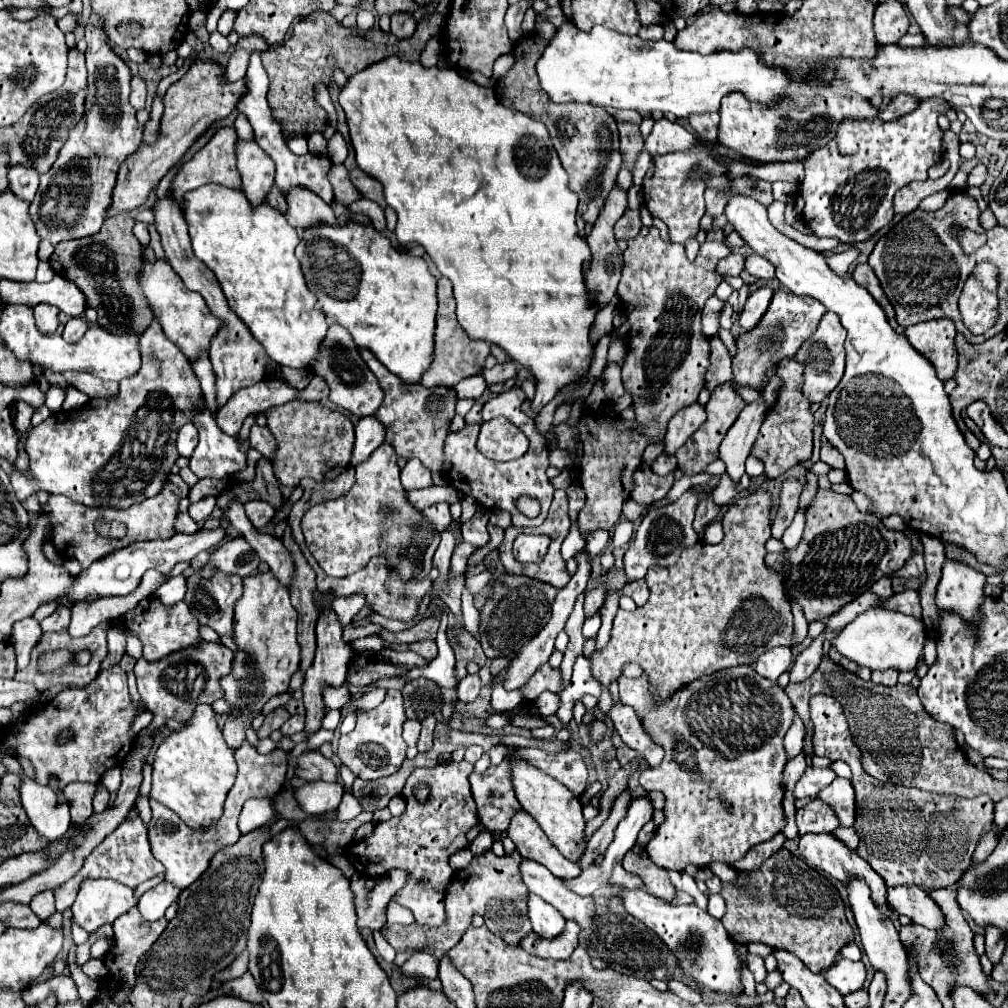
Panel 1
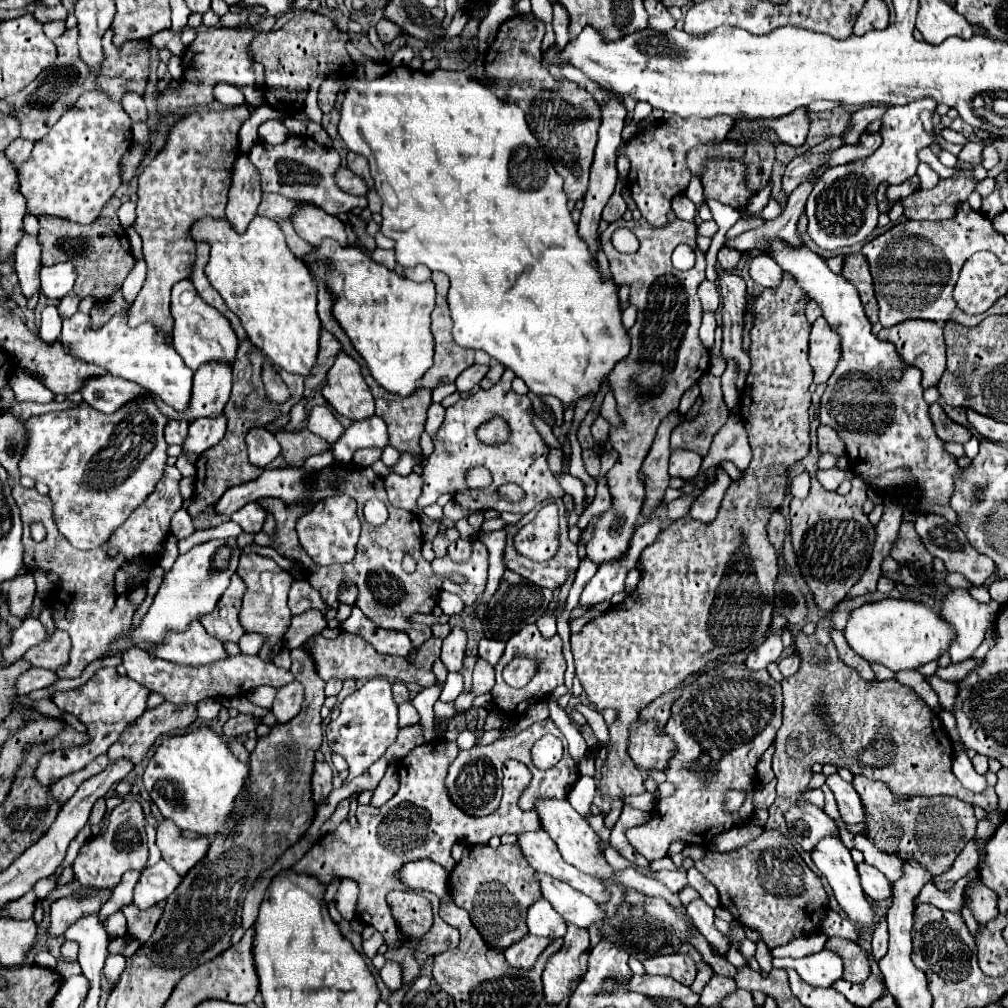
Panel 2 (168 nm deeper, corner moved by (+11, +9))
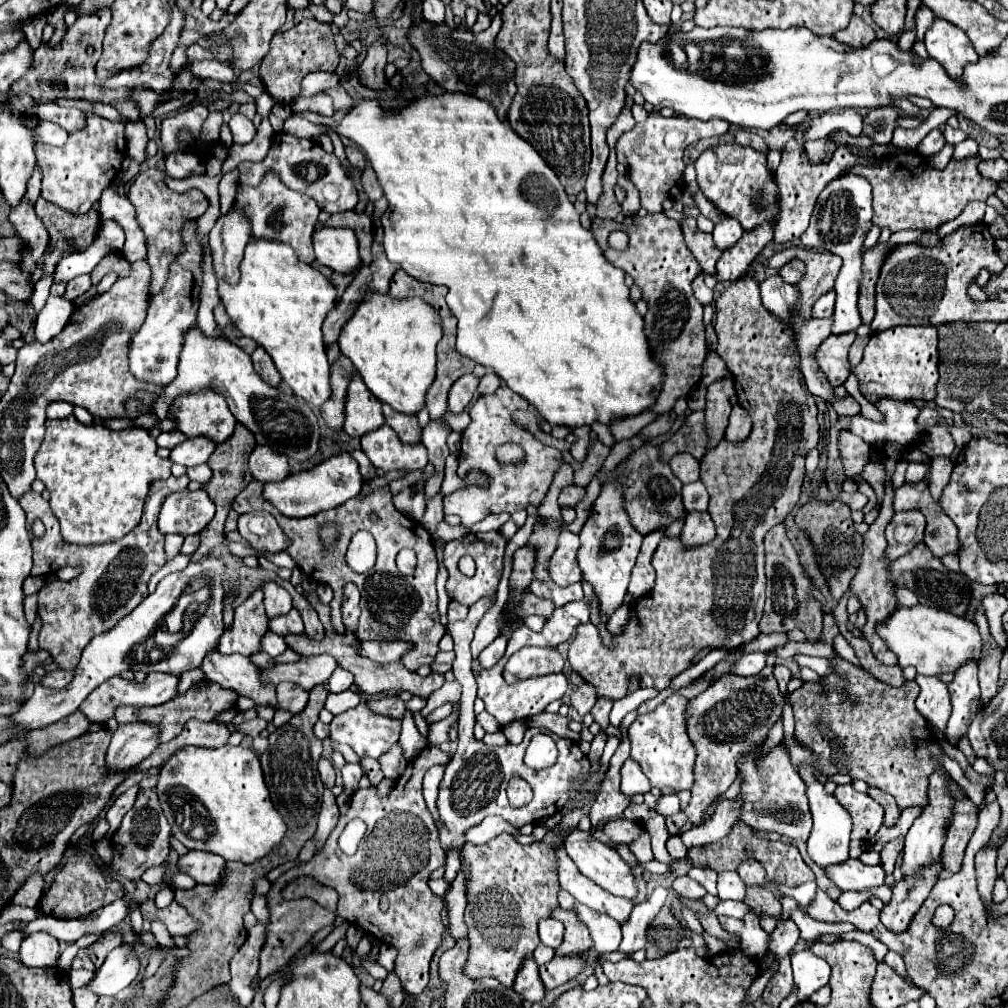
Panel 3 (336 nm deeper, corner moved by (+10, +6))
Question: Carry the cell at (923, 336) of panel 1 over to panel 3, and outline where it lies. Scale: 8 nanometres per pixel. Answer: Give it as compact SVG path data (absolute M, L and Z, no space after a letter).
M931 325L921 327L895 327L873 333L865 345L863 359L851 371L859 379L859 391L867 401L899 399L899 401L933 401L937 387L937 329Z

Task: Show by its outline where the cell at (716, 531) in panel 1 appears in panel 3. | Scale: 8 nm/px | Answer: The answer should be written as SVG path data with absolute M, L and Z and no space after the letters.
M687 513L683 531L679 535L681 545L685 549L693 549L699 545L705 545L715 537L715 525L709 513Z

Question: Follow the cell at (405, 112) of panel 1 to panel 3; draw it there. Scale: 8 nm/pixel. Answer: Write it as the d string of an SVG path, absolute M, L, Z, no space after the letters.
M445 93L437 97L421 97L405 109L401 109L399 113L381 111L379 105L375 105L377 115L363 115L361 109L363 107L355 107L349 115L345 115L337 125L337 133L345 139L351 139L367 153L377 173L377 179L385 191L385 197L389 199L389 209L381 217L384 231L383 247L387 259L401 265L411 277L419 281L449 287L449 307L453 315L459 319L457 351L483 367L491 367L503 379L503 383L511 391L521 395L525 401L529 401L529 405L535 407L537 415L545 419L549 425L563 425L569 429L583 425L591 427L597 421L609 425L615 419L639 415L647 411L651 405L655 405L663 385L663 363L651 355L647 337L643 333L645 321L637 313L635 303L629 297L625 273L623 269L615 269L605 259L603 249L599 249L593 233L581 227L579 213L567 199L561 181L545 165L541 155L527 141L523 141L507 121L501 121L487 101L471 95Z

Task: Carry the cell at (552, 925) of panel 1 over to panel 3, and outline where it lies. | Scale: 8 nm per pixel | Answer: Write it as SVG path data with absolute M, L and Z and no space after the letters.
M547 917L547 919L543 919L543 921L539 923L541 943L547 945L547 947L551 947L551 949L557 949L557 947L561 945L561 941L563 941L563 931L565 931L565 929L563 929L563 923L557 921L557 919Z

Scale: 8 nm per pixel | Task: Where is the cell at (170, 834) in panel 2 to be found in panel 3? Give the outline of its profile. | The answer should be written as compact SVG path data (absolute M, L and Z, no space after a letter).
M189 851L187 855L179 857L179 867L197 883L223 883L223 877L227 875L227 861L205 851Z

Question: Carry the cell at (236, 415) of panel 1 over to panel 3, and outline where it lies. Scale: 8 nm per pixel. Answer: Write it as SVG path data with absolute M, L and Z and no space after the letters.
M197 437L197 439L187 439L183 441L181 445L177 445L169 459L173 463L181 463L181 465L187 465L187 467L193 467L193 465L201 465L201 463L207 463L209 455L215 451L215 445L213 441L207 441L205 437Z

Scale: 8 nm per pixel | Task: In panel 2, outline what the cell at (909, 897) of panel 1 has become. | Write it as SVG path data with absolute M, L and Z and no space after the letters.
M862 862L858 864L858 874L862 890L868 898L878 902L878 900L890 900L894 896L894 884L890 884L890 880L878 868Z

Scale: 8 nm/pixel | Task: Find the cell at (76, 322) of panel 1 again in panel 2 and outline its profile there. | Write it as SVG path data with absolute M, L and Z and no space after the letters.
M70 292L68 296L64 296L64 298L60 300L60 304L58 304L60 316L62 316L62 318L74 316L74 314L78 312L78 302L80 302L80 298L78 298L74 292Z

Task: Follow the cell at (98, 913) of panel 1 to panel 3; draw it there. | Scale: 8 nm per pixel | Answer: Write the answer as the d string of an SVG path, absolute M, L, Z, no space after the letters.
M31 933L23 939L19 959L25 967L57 967L59 941L49 933Z

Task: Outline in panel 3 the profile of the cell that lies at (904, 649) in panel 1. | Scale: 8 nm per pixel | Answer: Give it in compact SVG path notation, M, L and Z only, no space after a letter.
M917 605L911 609L899 607L885 623L877 627L877 631L887 641L889 649L899 657L899 665L911 665L921 675L955 673L967 661L983 659L983 637L979 627L965 617L957 617L929 605Z

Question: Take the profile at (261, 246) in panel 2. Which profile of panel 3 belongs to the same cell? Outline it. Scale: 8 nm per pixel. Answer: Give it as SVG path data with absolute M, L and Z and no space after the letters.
M253 239L247 245L243 263L241 263L241 279L237 285L229 285L225 281L219 283L219 297L225 303L225 309L233 321L233 325L247 337L255 339L273 359L275 367L279 369L283 381L291 387L291 391L305 399L307 403L321 407L331 397L329 385L329 361L325 355L325 341L323 341L323 321L327 313L337 303L337 289L333 283L321 275L315 267L297 259L295 251L289 245L281 245L267 239Z

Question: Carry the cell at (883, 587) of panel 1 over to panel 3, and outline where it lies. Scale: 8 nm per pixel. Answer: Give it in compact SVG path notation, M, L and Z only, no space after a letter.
M899 587L897 589L897 599L899 599L899 605L901 607L915 607L917 605L917 597L913 591L905 589L905 587Z

